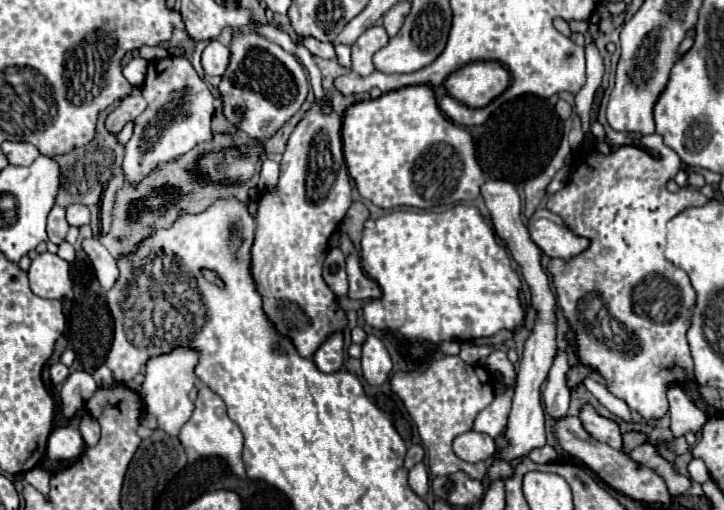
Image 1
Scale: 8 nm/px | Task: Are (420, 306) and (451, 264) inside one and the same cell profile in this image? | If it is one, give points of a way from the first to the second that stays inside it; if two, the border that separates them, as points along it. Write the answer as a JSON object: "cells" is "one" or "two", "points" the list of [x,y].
{"cells":"one","points":[[418,305],[417,278]]}

